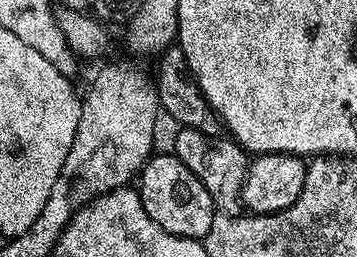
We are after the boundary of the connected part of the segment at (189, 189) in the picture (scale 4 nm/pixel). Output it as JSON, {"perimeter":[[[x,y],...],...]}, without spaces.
{"perimeter":[[[173,152],[167,154],[152,153],[137,175],[139,199],[149,212],[149,220],[156,222],[165,232],[176,234],[182,238],[202,240],[209,232],[216,216],[216,208],[209,192],[205,192],[205,184],[181,164],[181,160]]]}

